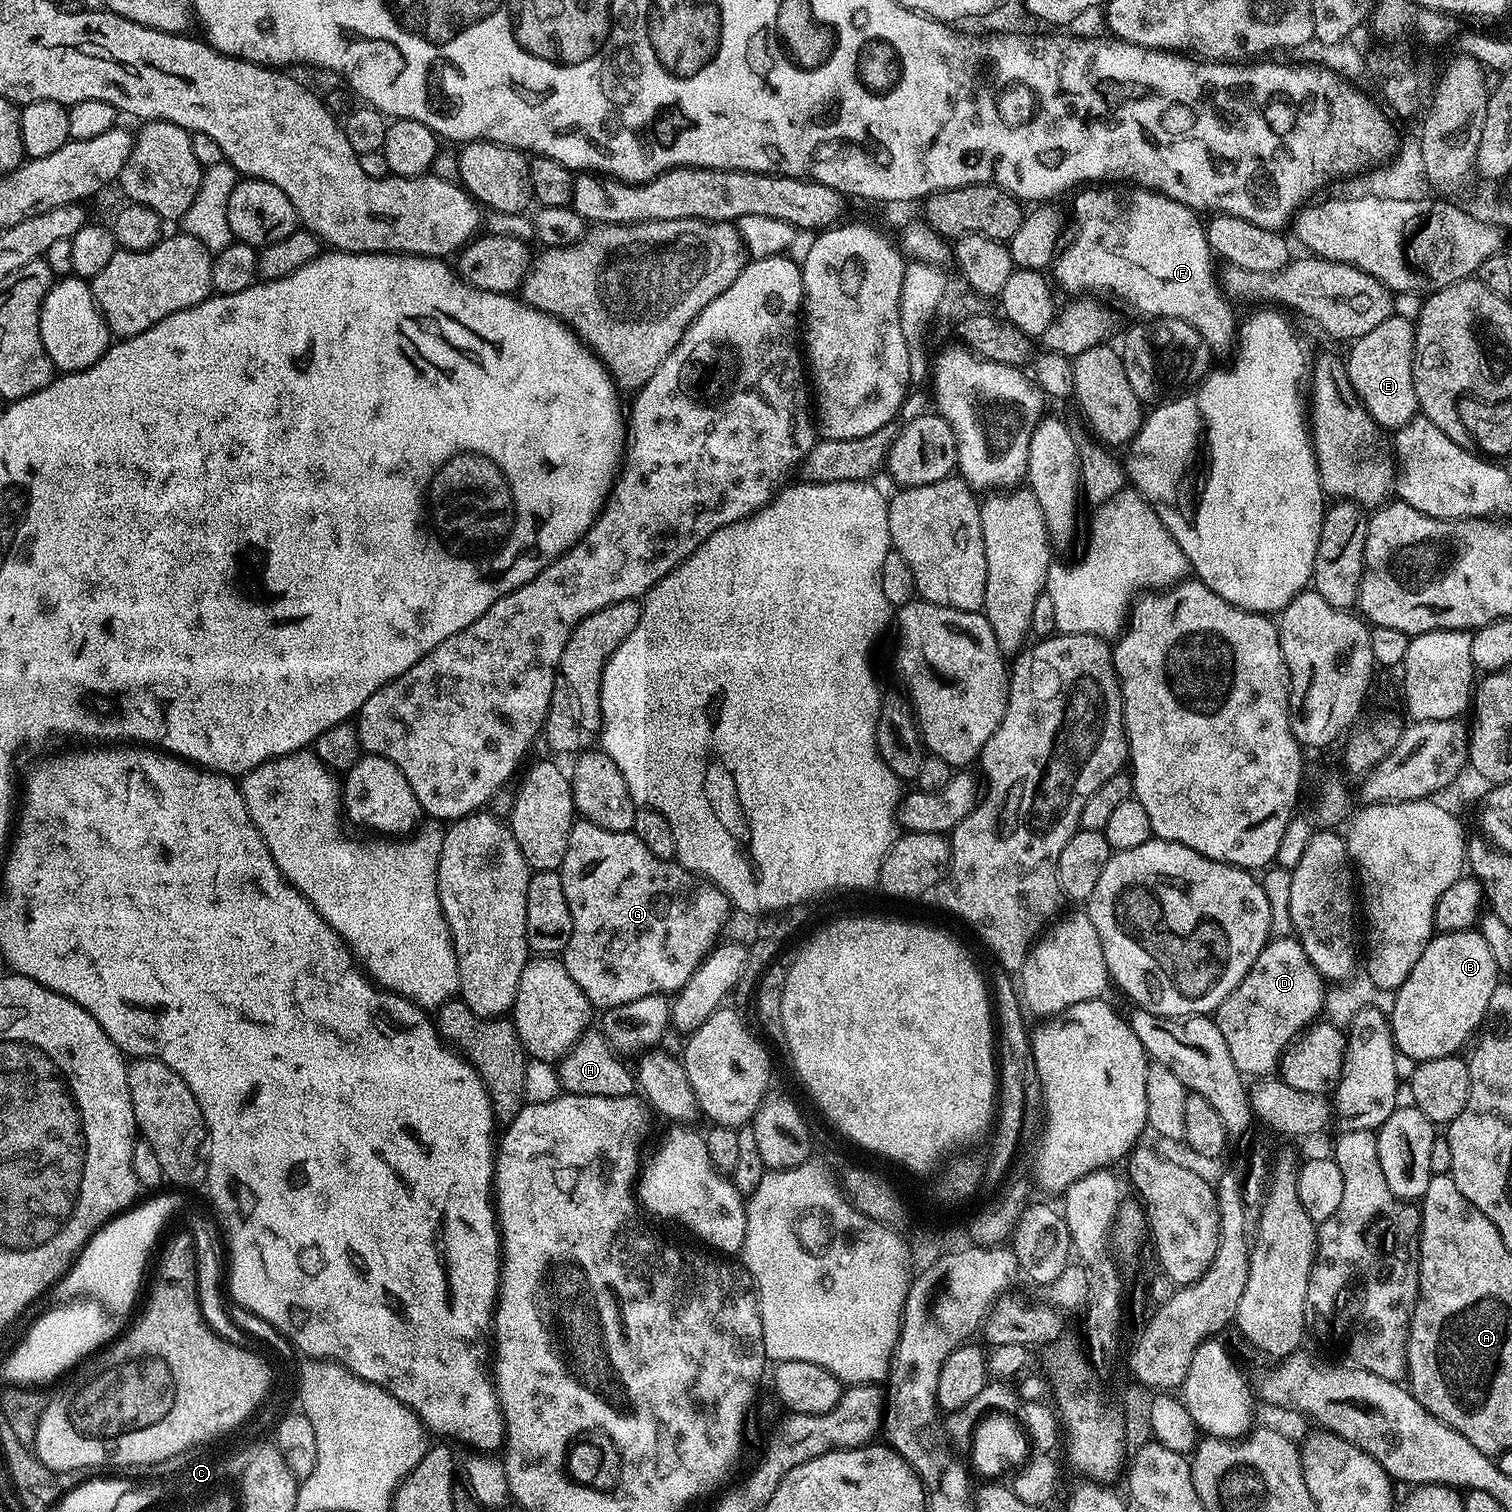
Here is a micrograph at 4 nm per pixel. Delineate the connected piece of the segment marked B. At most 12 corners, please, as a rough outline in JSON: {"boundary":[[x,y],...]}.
{"boundary":[[1479,931],[1433,935],[1393,995],[1397,1053],[1457,1055],[1498,983]]}

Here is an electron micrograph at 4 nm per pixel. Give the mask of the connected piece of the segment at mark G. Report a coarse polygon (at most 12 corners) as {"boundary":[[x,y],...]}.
{"boundary":[[583,818],[562,959],[596,1010],[679,992],[726,894]]}

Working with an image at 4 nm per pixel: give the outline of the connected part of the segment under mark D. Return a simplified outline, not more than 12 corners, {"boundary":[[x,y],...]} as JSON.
{"boundary":[[1269,939],[1214,1013],[1234,1066],[1275,1073],[1321,1015],[1324,977]]}

